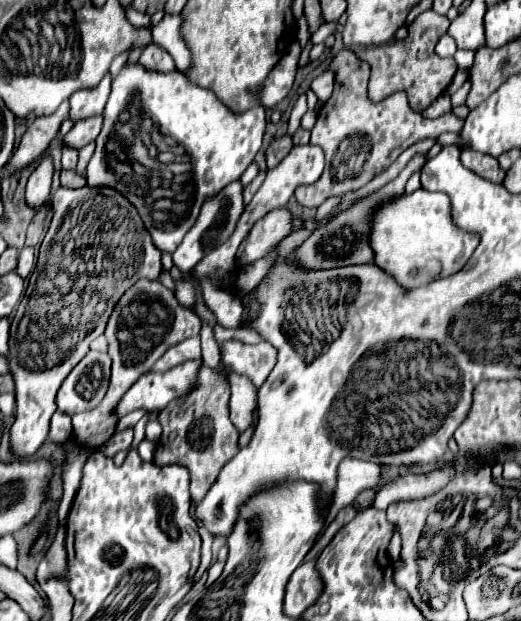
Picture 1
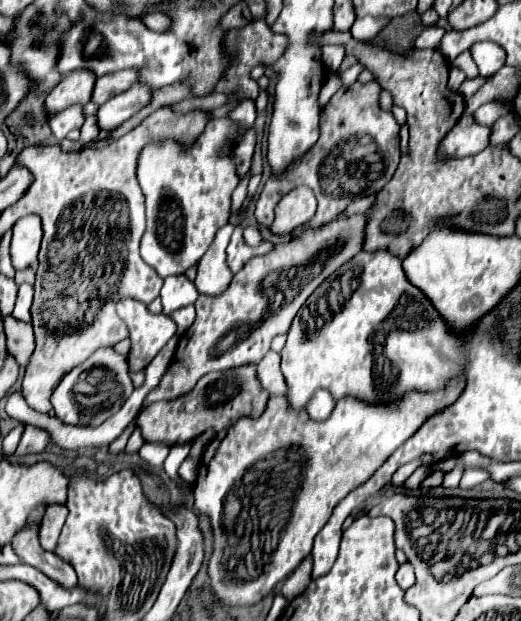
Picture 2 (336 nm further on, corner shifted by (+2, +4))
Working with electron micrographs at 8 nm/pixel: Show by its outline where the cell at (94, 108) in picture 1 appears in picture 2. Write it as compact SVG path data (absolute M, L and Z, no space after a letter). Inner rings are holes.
M121 70L121 72L113 72L113 74L107 74L107 76L101 76L95 82L91 102L101 106L103 102L113 98L115 94L121 94L121 92L129 90L135 82L137 82L135 70Z

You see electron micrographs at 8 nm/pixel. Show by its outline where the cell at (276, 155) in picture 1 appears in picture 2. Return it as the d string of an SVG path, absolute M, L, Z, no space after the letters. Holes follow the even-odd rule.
M251 170L241 178L239 186L237 186L237 188L235 188L235 192L233 192L233 206L231 206L231 214L239 212L239 208L241 208L243 200L247 198L247 184L249 184L249 180L251 180Z

